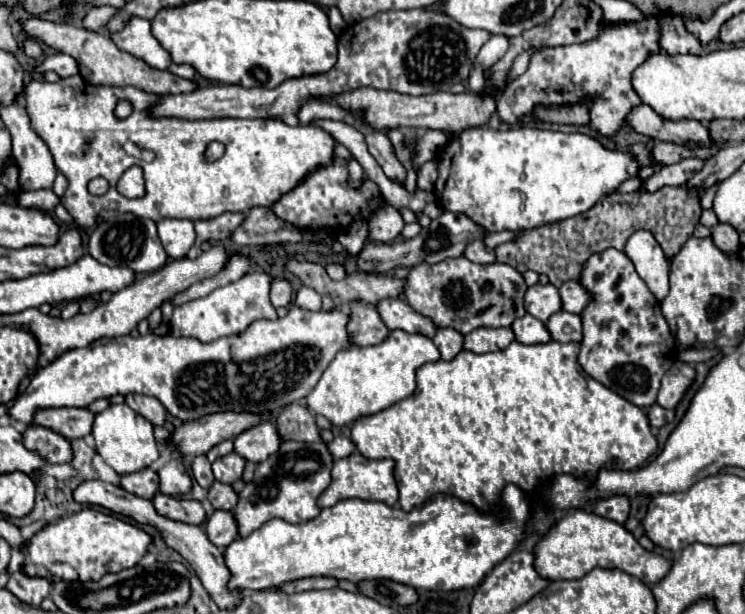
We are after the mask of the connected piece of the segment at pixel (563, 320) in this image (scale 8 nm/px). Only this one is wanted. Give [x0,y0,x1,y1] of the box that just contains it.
[546,310,582,342]

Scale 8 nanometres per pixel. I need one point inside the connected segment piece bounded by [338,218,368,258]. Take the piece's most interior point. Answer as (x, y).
(351, 241)

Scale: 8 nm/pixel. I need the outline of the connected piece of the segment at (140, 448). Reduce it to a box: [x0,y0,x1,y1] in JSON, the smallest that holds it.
[92,404,158,476]

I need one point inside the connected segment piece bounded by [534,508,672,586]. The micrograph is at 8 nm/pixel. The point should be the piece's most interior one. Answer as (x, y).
(581, 541)

